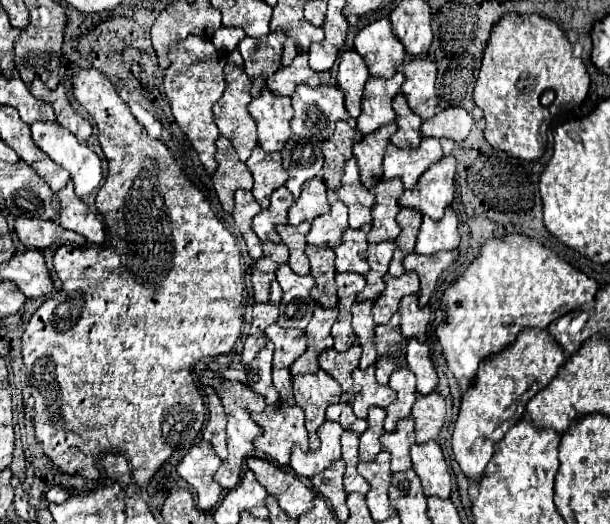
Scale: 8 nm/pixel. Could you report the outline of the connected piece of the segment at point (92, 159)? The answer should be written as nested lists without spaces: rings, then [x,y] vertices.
[[[52,120],[52,122],[36,122],[36,124],[30,124],[30,130],[32,130],[32,140],[34,144],[44,152],[48,154],[56,164],[60,164],[62,168],[66,168],[70,172],[70,178],[74,182],[74,188],[76,188],[76,196],[86,200],[90,196],[90,192],[100,184],[102,180],[102,164],[100,164],[100,158],[96,156],[96,152],[82,144],[80,140],[76,140],[76,136],[72,136],[72,132],[68,132],[58,120]]]

